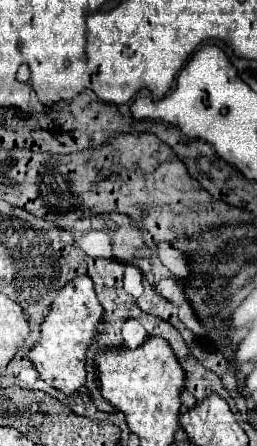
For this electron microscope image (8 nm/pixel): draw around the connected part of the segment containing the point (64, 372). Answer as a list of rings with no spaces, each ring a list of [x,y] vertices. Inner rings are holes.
[[[79,275],[71,279],[65,287],[57,291],[55,301],[49,307],[41,323],[41,337],[29,349],[27,357],[37,369],[39,377],[63,391],[65,395],[75,395],[79,387],[85,385],[85,353],[97,335],[97,327],[101,323],[101,303],[93,291],[93,283],[87,275]]]

